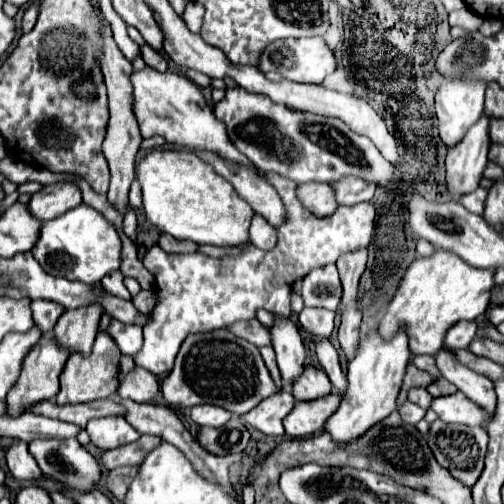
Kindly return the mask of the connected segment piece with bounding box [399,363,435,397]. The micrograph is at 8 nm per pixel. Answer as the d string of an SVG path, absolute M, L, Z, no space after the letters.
M409 363L407 375L405 375L405 381L403 381L403 389L401 389L401 395L399 395L399 397L405 397L405 391L407 391L409 387L427 387L427 385L433 383L433 381L435 381L435 377L433 377L431 373L421 371L421 369L417 369L415 365Z

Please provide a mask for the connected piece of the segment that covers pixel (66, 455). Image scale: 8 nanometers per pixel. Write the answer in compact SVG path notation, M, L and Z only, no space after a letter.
M75 437L71 439L33 439L29 451L39 469L75 491L91 491L101 471L97 459L87 453Z

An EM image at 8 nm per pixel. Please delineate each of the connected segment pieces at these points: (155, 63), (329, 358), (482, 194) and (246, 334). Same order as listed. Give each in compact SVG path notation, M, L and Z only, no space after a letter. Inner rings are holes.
M143 45L143 47L141 47L141 55L143 55L143 61L145 61L149 67L153 67L153 69L157 69L157 71L167 71L167 59L165 59L165 55L163 55L161 51L155 51L153 47Z
M327 339L317 341L315 351L317 351L317 359L319 359L321 367L325 369L325 373L329 375L335 391L337 391L339 395L343 395L345 389L347 389L347 375L343 373L341 365L339 365L339 353L335 351L335 347L333 347Z
M477 189L477 191L471 191L463 197L459 197L459 203L469 209L471 213L477 213L477 215L483 215L483 205L485 205L485 197L487 197L487 189Z
M257 319L251 321L239 321L231 327L227 327L229 331L233 331L237 337L247 339L249 343L253 343L255 347L263 347L263 345L271 345L271 329L267 329L265 325L261 325Z

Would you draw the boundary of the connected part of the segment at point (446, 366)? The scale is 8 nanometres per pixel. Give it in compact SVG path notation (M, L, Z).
M441 349L435 359L437 359L437 367L441 375L447 381L451 381L461 393L465 393L467 399L477 403L477 407L487 411L489 417L493 417L495 407L497 407L497 395L493 391L493 381L461 365L447 349Z

